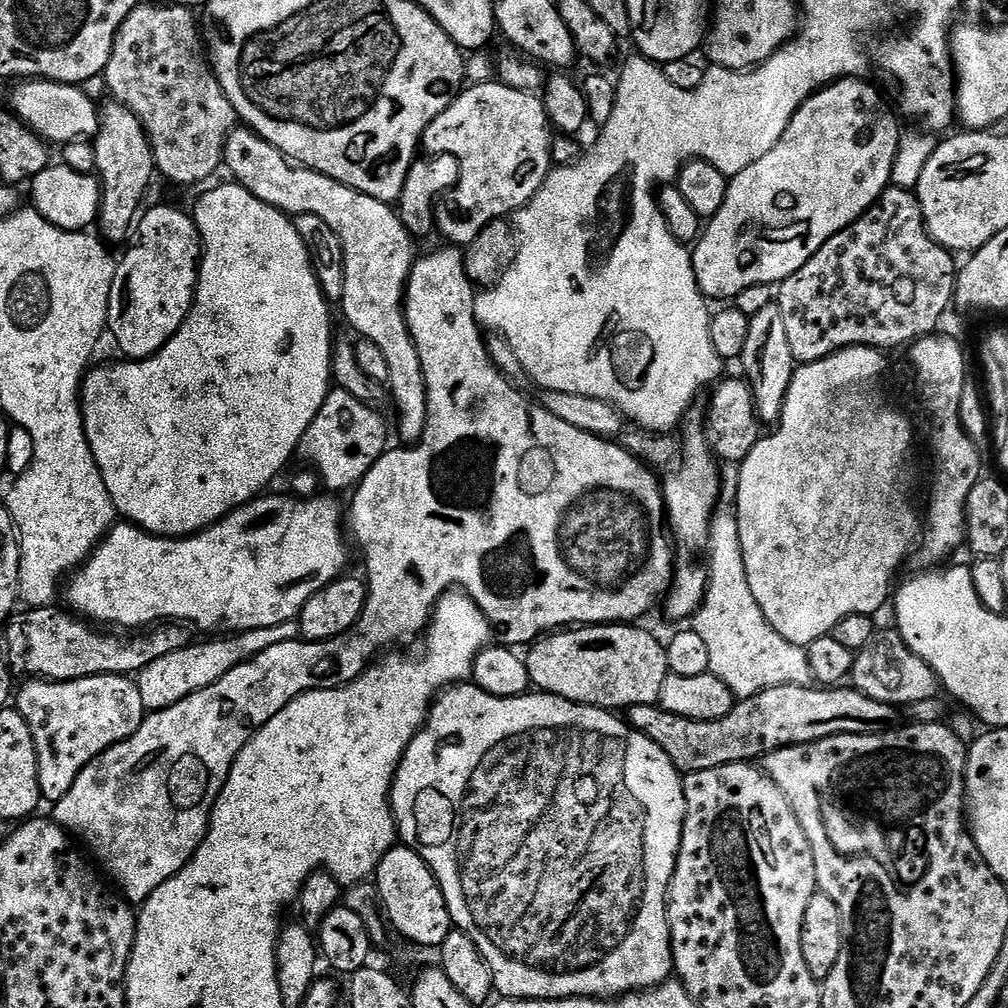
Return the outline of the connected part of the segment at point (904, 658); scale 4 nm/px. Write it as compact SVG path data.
M895 630L877 631L868 646L855 653L850 684L862 694L893 706L905 706L938 696L934 670L930 670L930 666L926 666L926 662L906 646L900 633Z

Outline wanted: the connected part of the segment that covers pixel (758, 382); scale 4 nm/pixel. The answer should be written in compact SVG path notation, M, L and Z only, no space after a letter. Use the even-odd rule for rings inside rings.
M770 303L748 318L750 330L746 334L746 346L742 349L738 364L744 367L743 379L752 390L753 402L759 419L772 426L779 421L784 409L784 399L790 390L792 376L797 370L794 354L790 354L790 341L786 335L786 325L782 310L776 303Z

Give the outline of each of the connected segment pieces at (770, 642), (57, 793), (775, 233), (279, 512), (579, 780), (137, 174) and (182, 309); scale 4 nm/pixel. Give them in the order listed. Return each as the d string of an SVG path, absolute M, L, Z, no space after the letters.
M735 471L723 473L706 553L708 589L700 609L691 617L690 628L702 637L702 642L706 642L710 650L708 671L722 678L722 682L730 686L732 695L741 701L774 686L809 686L813 678L807 651L786 642L786 638L766 622L762 606L758 606L754 593L750 591L746 562L742 562L742 542L738 538L736 505L733 503L737 479Z
M91 676L77 680L29 679L14 696L16 711L26 718L38 758L38 786L45 801L66 798L74 778L110 746L130 738L146 715L139 683L132 676Z
M845 78L836 80L827 88L815 92L796 111L790 126L786 126L786 134L782 134L778 146L774 146L774 150L770 150L770 154L762 154L762 158L758 158L758 162L746 166L746 170L742 170L737 176L731 177L726 202L722 202L722 210L718 210L718 214L707 221L702 235L696 240L694 247L691 249L696 281L700 291L704 293L709 301L724 300L720 302L728 302L742 294L747 287L758 286L759 284L776 286L779 285L781 280L790 278L790 274L802 270L802 266L806 266L806 262L810 262L810 258L814 253L826 241L834 238L834 234L846 230L846 226L850 226L867 208L872 207L884 192L884 189L892 184L892 174L896 166L896 152L900 148L902 135L902 127L900 128L899 124L901 121L899 119L896 119L897 121L892 120L887 106L884 105L883 98L880 97L879 90L874 85L867 84L866 81L867 79L864 78Z
M269 494L261 495L259 498L252 500L248 504L244 504L241 508L235 508L229 516L223 516L217 524L211 524L209 528L205 528L204 531L196 533L194 536L182 536L179 538L169 538L167 536L154 536L150 532L145 532L143 528L137 528L134 524L129 524L127 522L117 522L113 524L112 529L109 530L108 535L96 545L96 548L92 551L92 555L80 565L79 568L75 569L71 573L70 579L66 584L66 592L68 588L68 604L67 607L71 609L75 615L81 618L87 618L93 625L96 626L108 626L104 624L113 624L113 629L116 630L144 630L149 626L155 626L161 622L183 622L193 629L199 630L201 628L204 632L212 632L208 634L245 634L244 632L256 632L259 628L276 628L279 624L284 624L287 620L295 621L300 615L300 608L306 606L306 602L310 599L315 592L322 590L328 584L332 584L336 580L341 579L345 575L344 567L348 564L348 548L344 545L344 536L346 540L346 532L342 527L342 508L340 512L340 504L335 495L324 494L328 496L312 496L309 500L291 500L288 496L268 496Z
M461 682L453 687L445 688L432 701L428 709L428 716L424 719L424 726L420 733L410 742L406 754L400 760L396 777L392 780L392 814L396 818L396 831L403 847L415 848L421 858L430 866L442 894L446 898L446 906L450 910L453 925L459 931L465 932L478 946L482 958L492 971L492 987L501 997L509 1000L570 1000L573 998L619 998L630 992L647 992L650 988L657 988L673 975L672 966L672 939L668 925L668 883L676 869L676 859L680 853L682 830L686 818L686 794L684 793L684 776L670 758L666 758L666 750L658 746L658 742L650 742L646 734L634 730L627 719L620 720L615 711L606 708L595 708L589 704L575 704L561 696L549 696L539 690L522 696L495 696L486 694L475 682Z
M108 102L108 105L103 105L100 114L100 128L94 137L94 147L96 172L100 176L99 235L109 245L127 245L130 233L142 212L140 203L152 184L152 176L157 175L148 135L144 133L142 122L138 122L136 115L126 105Z
M152 208L139 217L134 228L134 243L124 257L119 257L114 274L114 286L110 286L107 331L112 332L120 347L121 357L129 361L146 360L163 350L166 342L184 324L190 314L192 300L196 297L196 277L200 274L202 241L195 219L180 208Z

